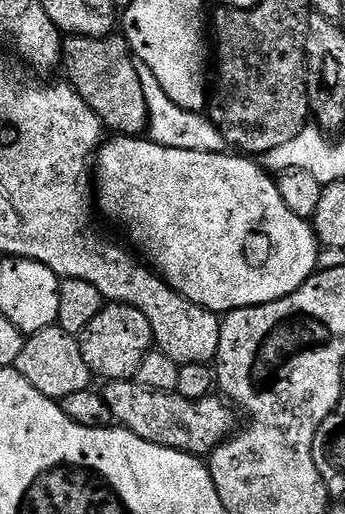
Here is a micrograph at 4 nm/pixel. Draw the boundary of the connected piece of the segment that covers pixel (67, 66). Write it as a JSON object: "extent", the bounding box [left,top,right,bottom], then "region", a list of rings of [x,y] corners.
{"extent":[62,34,148,136],"region":[[[111,34],[105,38],[81,37],[70,35],[63,41],[62,69],[66,70],[66,81],[74,87],[78,95],[93,108],[93,112],[102,118],[104,127],[119,136],[139,136],[148,129],[148,104],[145,101],[144,88],[136,72],[136,61],[127,45],[127,39],[119,34]]]}

